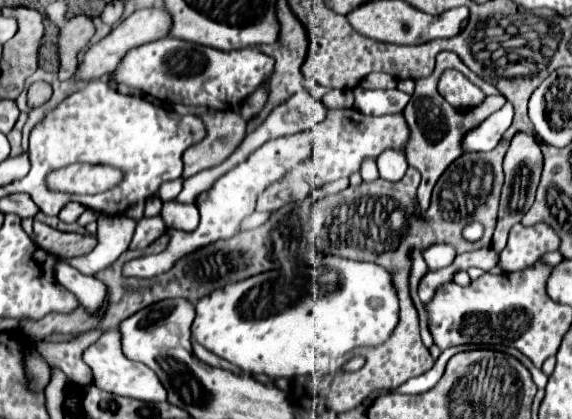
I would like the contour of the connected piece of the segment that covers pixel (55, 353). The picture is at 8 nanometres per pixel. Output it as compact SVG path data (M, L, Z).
M90 330L86 334L80 334L78 338L74 338L72 342L38 342L38 352L44 356L44 360L54 366L60 368L70 382L78 384L78 386L90 386L92 384L92 370L82 362L82 352L98 340L102 332L100 330Z

